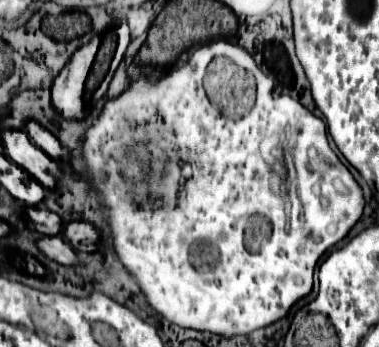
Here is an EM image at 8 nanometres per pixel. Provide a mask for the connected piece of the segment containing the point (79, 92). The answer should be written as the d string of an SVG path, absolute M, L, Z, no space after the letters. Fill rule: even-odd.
M93 38L87 46L77 50L51 88L53 108L59 116L67 120L83 120L87 116L85 104L83 104L83 90L85 90L85 80L89 76L93 60L97 56L99 44L101 44L101 38Z

